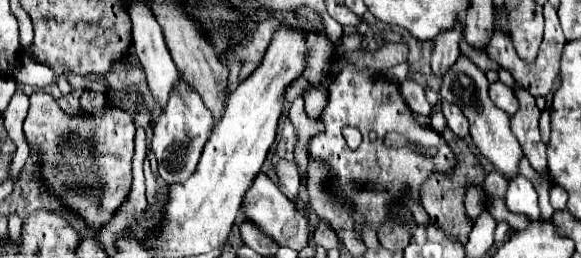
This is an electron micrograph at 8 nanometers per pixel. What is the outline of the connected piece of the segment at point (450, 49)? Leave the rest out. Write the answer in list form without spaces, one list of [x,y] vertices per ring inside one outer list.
[[[461,19],[455,21],[455,29],[445,29],[435,39],[435,49],[431,57],[433,73],[443,75],[459,57],[459,43],[463,41],[463,23]]]

